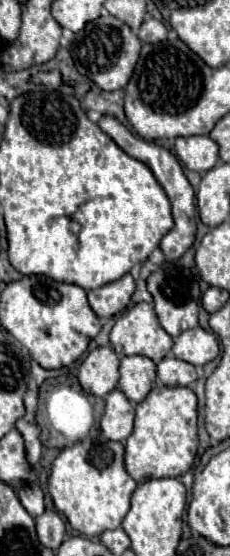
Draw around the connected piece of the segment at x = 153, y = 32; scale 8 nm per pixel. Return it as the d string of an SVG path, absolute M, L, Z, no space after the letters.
M150 17L150 19L146 19L142 23L138 37L140 37L142 43L160 43L160 41L164 41L168 37L168 29L166 29L166 25L162 21Z

